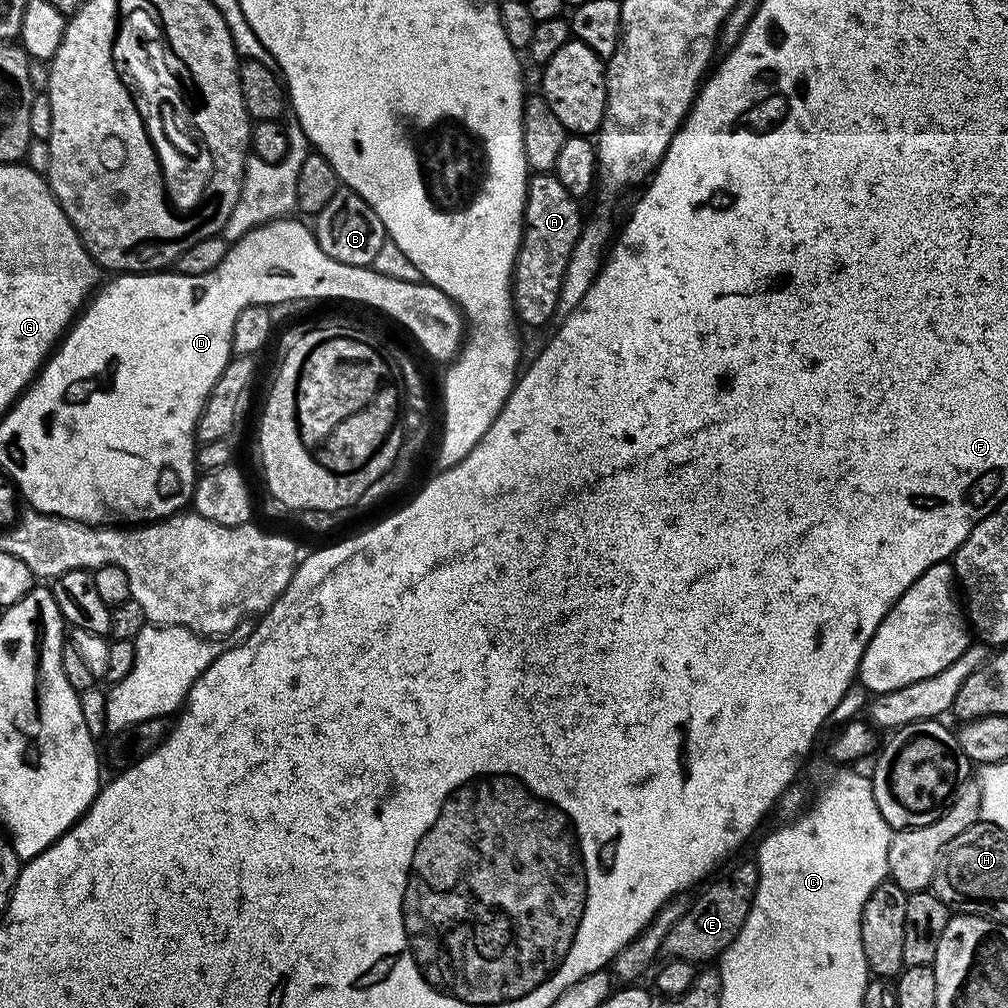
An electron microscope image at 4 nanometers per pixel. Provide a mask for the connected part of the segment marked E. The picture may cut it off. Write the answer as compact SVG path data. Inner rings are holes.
M748 862L741 868L733 870L729 876L721 880L713 879L708 889L696 900L693 908L689 907L682 918L666 934L660 947L665 957L673 960L685 960L697 966L704 966L707 960L719 961L724 951L738 938L742 926L746 922L746 914L750 914L752 899L756 893L758 874L755 863ZM712 884L712 885L711 885Z

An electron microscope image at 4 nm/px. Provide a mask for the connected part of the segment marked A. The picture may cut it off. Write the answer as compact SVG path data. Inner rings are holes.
M536 174L529 179L524 229L516 267L512 270L512 306L515 319L521 325L540 328L556 316L558 292L564 288L562 278L566 274L566 262L570 262L570 254L580 237L580 204L554 174Z

